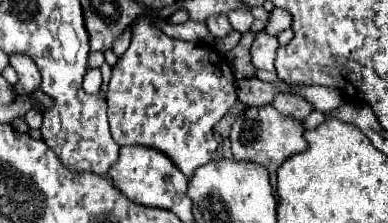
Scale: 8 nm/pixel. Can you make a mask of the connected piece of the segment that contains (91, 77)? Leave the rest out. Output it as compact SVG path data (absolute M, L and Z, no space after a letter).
M88 70L88 74L86 74L86 78L84 78L84 90L86 92L92 92L92 94L96 94L96 92L100 92L100 84L102 84L102 76L100 76L100 70Z

